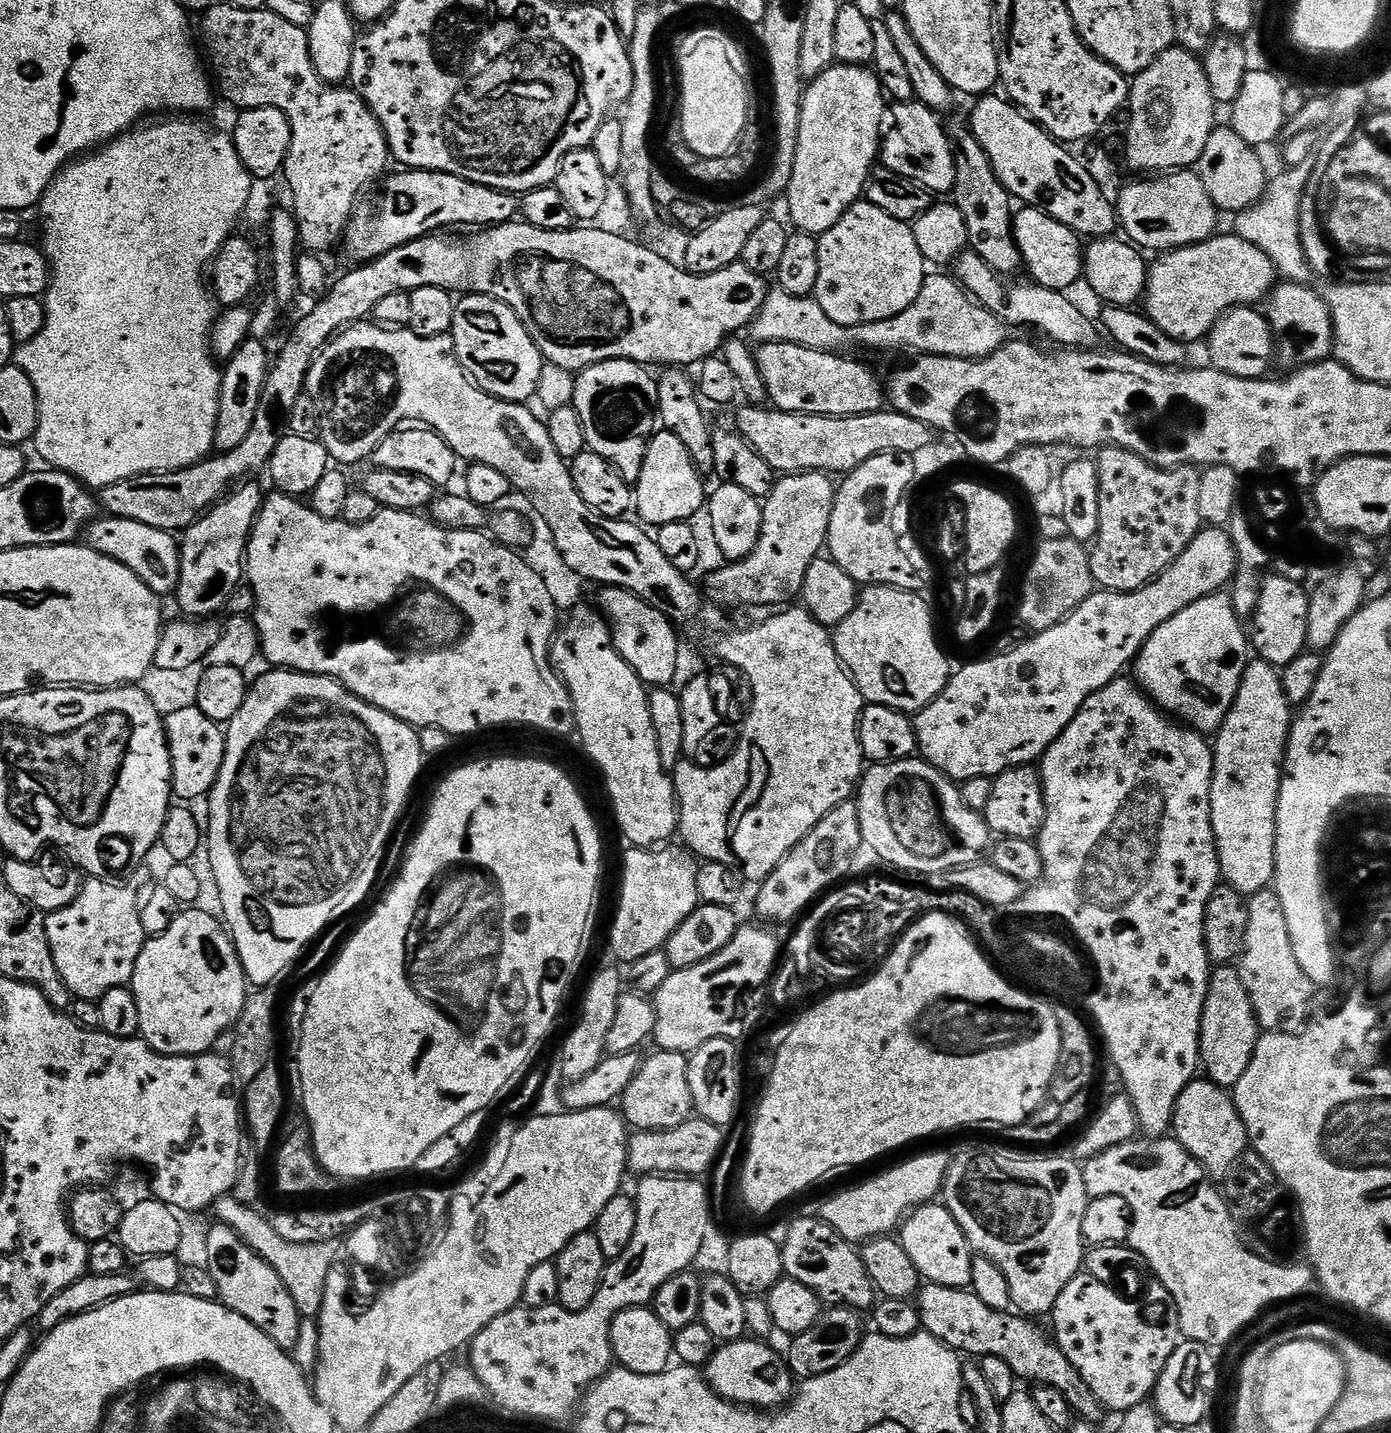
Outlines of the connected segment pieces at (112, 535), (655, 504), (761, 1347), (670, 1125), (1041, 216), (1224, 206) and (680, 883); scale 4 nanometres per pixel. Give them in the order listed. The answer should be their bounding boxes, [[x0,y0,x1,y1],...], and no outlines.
[[86,514,180,598],[634,431,706,526],[706,1338,794,1410],[618,1051,693,1132],[1012,207,1082,293],[1198,126,1270,214],[612,846,701,965]]

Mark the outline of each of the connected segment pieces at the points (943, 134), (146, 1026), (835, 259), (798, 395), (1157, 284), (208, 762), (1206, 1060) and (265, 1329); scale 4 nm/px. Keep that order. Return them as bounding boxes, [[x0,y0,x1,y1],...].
[[880,100,956,195],[130,906,250,1056],[814,202,926,328],[754,342,885,416],[1142,234,1278,346],[164,707,226,802],[1200,967,1262,1089],[207,1222,301,1350]]

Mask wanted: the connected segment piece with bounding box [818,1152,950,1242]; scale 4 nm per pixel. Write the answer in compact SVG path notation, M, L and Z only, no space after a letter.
M924 1152L921 1156L912 1156L830 1197L818 1211L819 1219L849 1242L867 1242L879 1236L892 1236L909 1213L924 1204L933 1203L941 1195L949 1163L949 1153L944 1152Z

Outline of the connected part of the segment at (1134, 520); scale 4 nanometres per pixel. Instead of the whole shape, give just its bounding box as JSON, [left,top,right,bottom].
[1088,446,1201,592]

